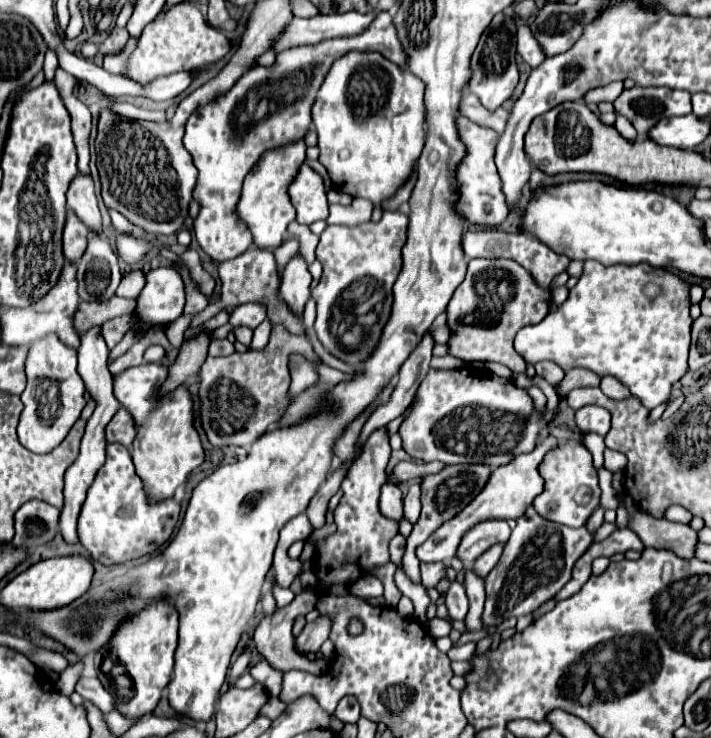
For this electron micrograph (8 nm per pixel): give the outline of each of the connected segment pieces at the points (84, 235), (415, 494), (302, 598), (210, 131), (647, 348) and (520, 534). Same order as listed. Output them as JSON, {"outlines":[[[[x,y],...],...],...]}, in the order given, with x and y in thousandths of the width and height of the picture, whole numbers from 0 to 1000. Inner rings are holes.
{"outlines":[[[[98,287],[93,306],[90,306],[90,347],[93,347],[93,352],[107,358],[113,352],[113,347],[118,344],[121,333],[124,333],[124,309],[118,309],[118,304],[113,304],[113,298],[107,298],[107,293],[101,293],[101,287]]],[[[591,653],[579,656],[571,675],[568,675],[568,694],[571,694],[571,702],[574,707],[585,707],[588,699],[591,699]]],[[[425,799],[405,821],[399,824],[391,824],[383,835],[374,835],[360,856],[357,856],[357,873],[363,878],[363,883],[380,897],[383,905],[394,908],[394,911],[405,911],[405,908],[428,908],[428,911],[436,911],[436,913],[453,913],[456,905],[459,905],[459,897],[456,894],[433,894],[433,892],[425,892],[422,886],[414,883],[414,875],[411,875],[411,867],[414,867],[414,859],[411,859],[411,846],[416,840],[416,835],[422,832],[433,832],[447,816],[447,805],[442,799]]],[[[529,16],[523,33],[501,46],[501,49],[487,49],[487,51],[464,51],[453,54],[439,62],[411,62],[402,65],[399,70],[388,73],[388,84],[377,92],[354,92],[346,98],[329,117],[321,122],[309,136],[301,136],[298,141],[290,141],[287,146],[278,146],[262,168],[262,184],[259,184],[259,201],[270,209],[273,225],[278,228],[278,252],[273,257],[273,271],[281,274],[281,290],[273,298],[273,314],[278,322],[278,331],[284,339],[298,347],[304,355],[309,352],[323,352],[338,347],[338,341],[346,341],[354,333],[354,317],[349,306],[338,298],[332,276],[338,271],[338,255],[343,238],[354,230],[354,225],[363,220],[371,203],[377,201],[391,201],[405,195],[408,190],[425,187],[436,173],[439,173],[439,144],[444,138],[447,122],[467,89],[467,84],[478,76],[484,76],[492,68],[506,68],[506,70],[534,70],[540,79],[546,79],[554,87],[568,87],[568,65],[563,65],[563,54],[557,54],[557,38],[551,38],[551,22],[546,16]]],[[[824,352],[821,369],[813,385],[802,393],[799,407],[779,423],[774,423],[759,439],[734,444],[723,461],[726,477],[745,493],[759,488],[782,491],[793,504],[819,496],[841,509],[866,509],[875,520],[886,526],[892,537],[903,542],[909,553],[923,553],[942,537],[942,526],[968,504],[968,472],[970,472],[970,385],[956,374],[934,366],[917,363],[911,358],[892,360],[847,360],[844,355]],[[923,385],[928,396],[923,401],[909,401],[906,388]]],[[[743,688],[720,718],[709,748],[695,772],[681,783],[684,816],[678,829],[681,848],[700,848],[712,837],[731,837],[754,827],[768,813],[779,810],[802,786],[810,759],[827,745],[833,726],[824,715],[793,715],[762,705],[751,688]]]]}

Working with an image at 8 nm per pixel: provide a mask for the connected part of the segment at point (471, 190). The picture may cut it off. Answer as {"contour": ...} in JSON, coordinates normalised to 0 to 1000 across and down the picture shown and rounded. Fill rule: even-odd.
{"contour":[[[647,157],[644,163],[644,173],[647,173],[647,187],[653,187],[653,195],[658,201],[658,211],[644,228],[644,244],[647,244],[647,257],[650,257],[647,287],[658,293],[661,304],[700,306],[714,293],[714,279],[712,279],[709,260],[706,260],[706,244],[695,222],[695,201],[700,195],[700,182],[692,173],[678,173],[661,165],[653,157]]]}

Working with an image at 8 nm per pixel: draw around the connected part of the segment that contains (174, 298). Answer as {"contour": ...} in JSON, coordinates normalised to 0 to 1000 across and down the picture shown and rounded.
{"contour":[[[236,360],[236,363],[219,363],[205,374],[205,388],[194,401],[194,415],[188,420],[188,425],[205,436],[205,439],[239,439],[242,434],[248,434],[256,425],[259,417],[259,382],[253,377],[253,371],[248,369],[248,363]]]}

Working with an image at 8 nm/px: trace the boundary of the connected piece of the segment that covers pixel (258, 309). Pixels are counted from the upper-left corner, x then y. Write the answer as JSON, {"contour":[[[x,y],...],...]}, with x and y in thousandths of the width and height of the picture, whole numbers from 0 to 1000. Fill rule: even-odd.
{"contour":[[[338,412],[338,417],[329,417],[329,423],[323,428],[323,439],[360,444],[371,431],[374,431],[371,412]]]}

